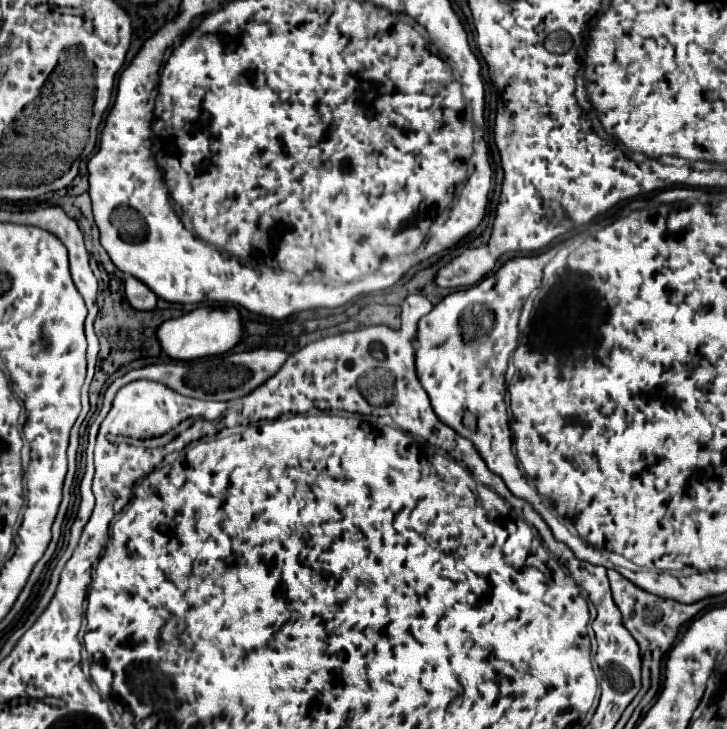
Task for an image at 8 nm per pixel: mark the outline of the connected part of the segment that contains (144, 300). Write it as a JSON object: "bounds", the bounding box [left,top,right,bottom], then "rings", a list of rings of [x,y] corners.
{"bounds":[125,276,157,310],"rings":[[[133,276],[125,278],[125,294],[127,294],[129,304],[137,310],[153,310],[157,304],[155,292],[151,292],[141,280]]]}

